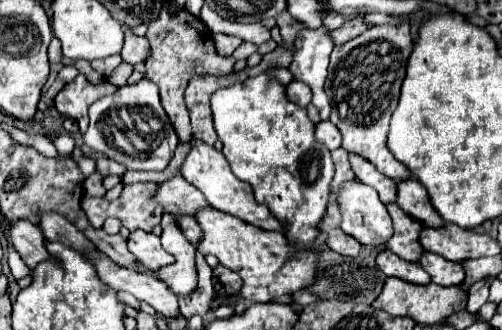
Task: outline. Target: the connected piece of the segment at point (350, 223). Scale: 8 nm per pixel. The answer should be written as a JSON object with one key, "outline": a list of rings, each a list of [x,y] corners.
{"outline":[[[347,181],[339,191],[339,207],[343,215],[341,229],[361,245],[375,247],[391,239],[391,217],[373,187],[361,181]]]}

